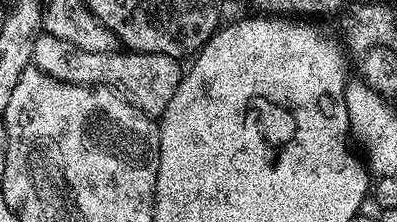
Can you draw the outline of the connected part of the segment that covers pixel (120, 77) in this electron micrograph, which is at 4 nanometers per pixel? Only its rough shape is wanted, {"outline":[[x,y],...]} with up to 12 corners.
{"outline":[[45,32],[32,60],[60,82],[116,78],[113,90],[153,120],[182,77],[165,54],[80,51]]}

